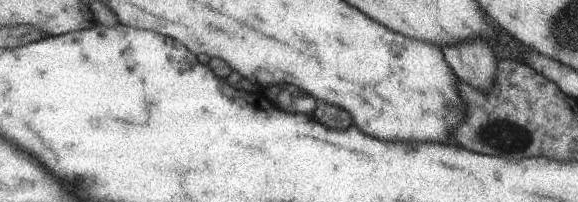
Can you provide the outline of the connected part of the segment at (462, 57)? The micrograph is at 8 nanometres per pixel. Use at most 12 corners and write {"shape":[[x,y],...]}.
{"shape":[[483,38],[447,44],[456,79],[490,90],[495,54]]}

